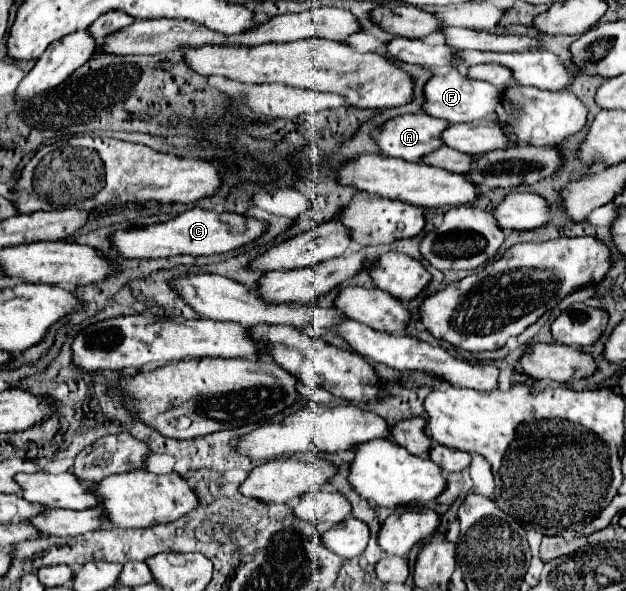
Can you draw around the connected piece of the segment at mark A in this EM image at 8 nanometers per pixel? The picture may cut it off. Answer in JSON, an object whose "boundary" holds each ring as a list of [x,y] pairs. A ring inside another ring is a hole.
{"boundary":[[[401,115],[389,119],[379,127],[375,143],[385,157],[397,157],[405,161],[421,161],[425,153],[441,147],[441,129],[447,121],[421,115]]]}

